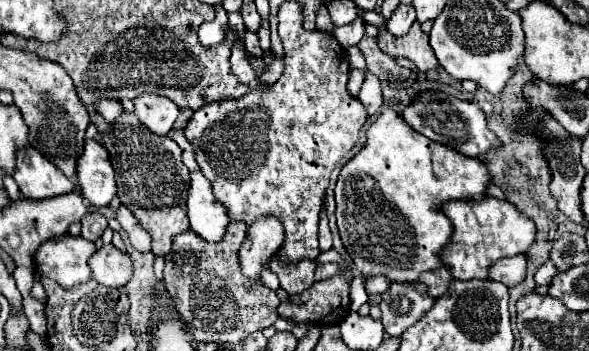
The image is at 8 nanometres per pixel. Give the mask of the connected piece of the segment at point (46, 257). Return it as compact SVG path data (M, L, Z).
M66 236L54 242L44 242L34 258L44 276L68 290L92 280L92 270L88 266L92 252L96 252L94 242L82 236Z

